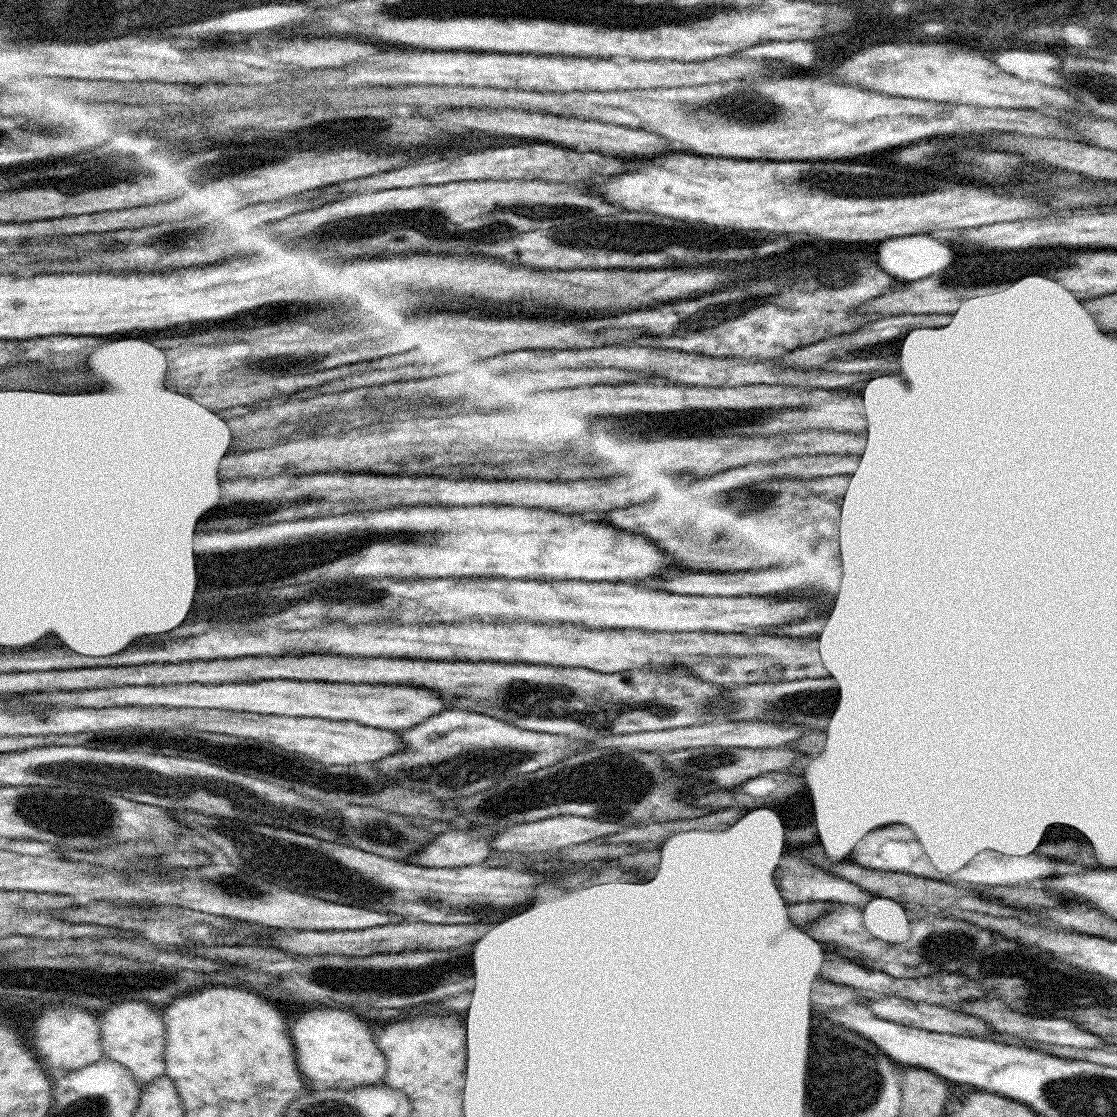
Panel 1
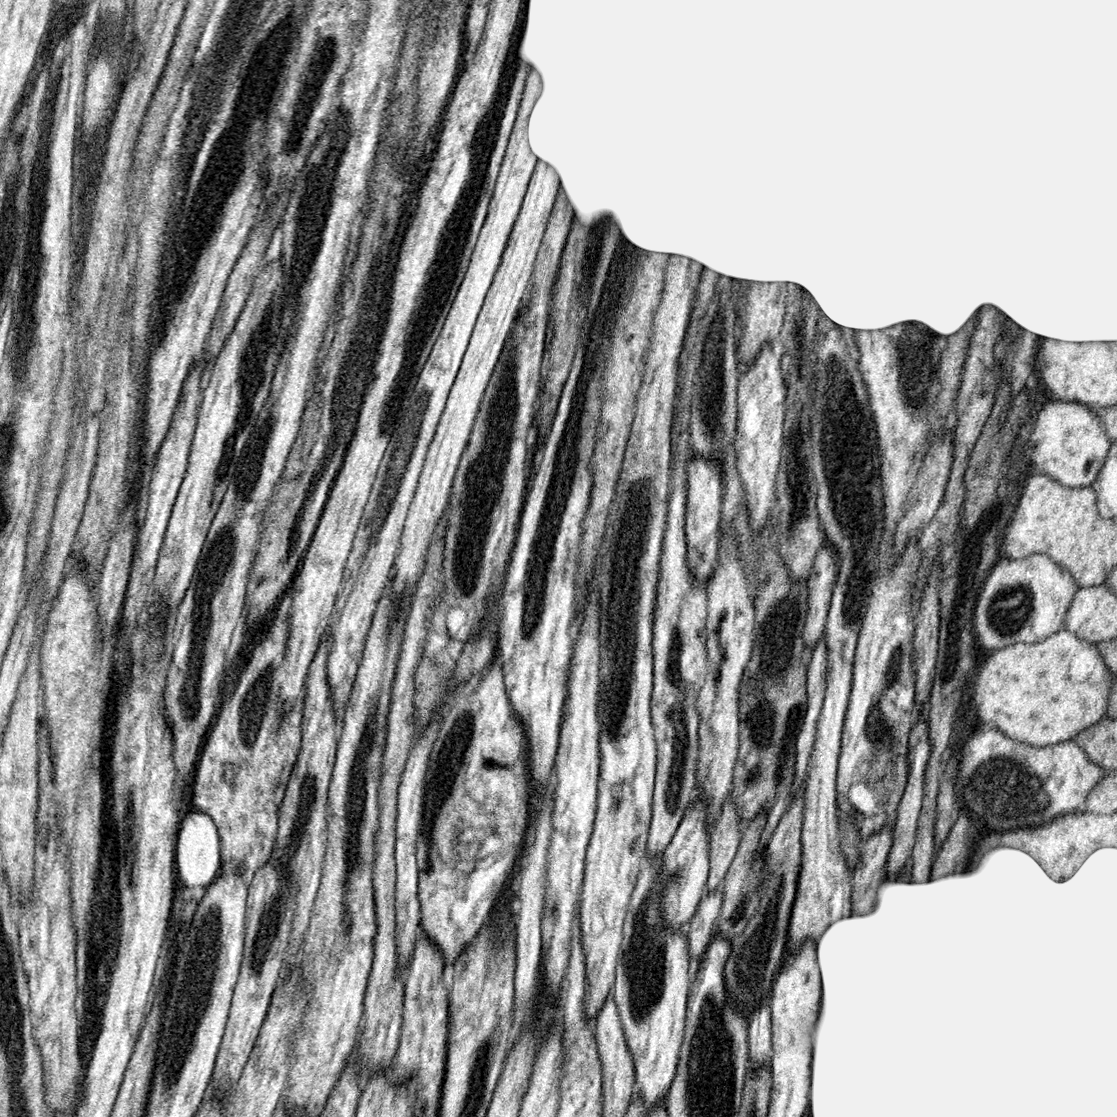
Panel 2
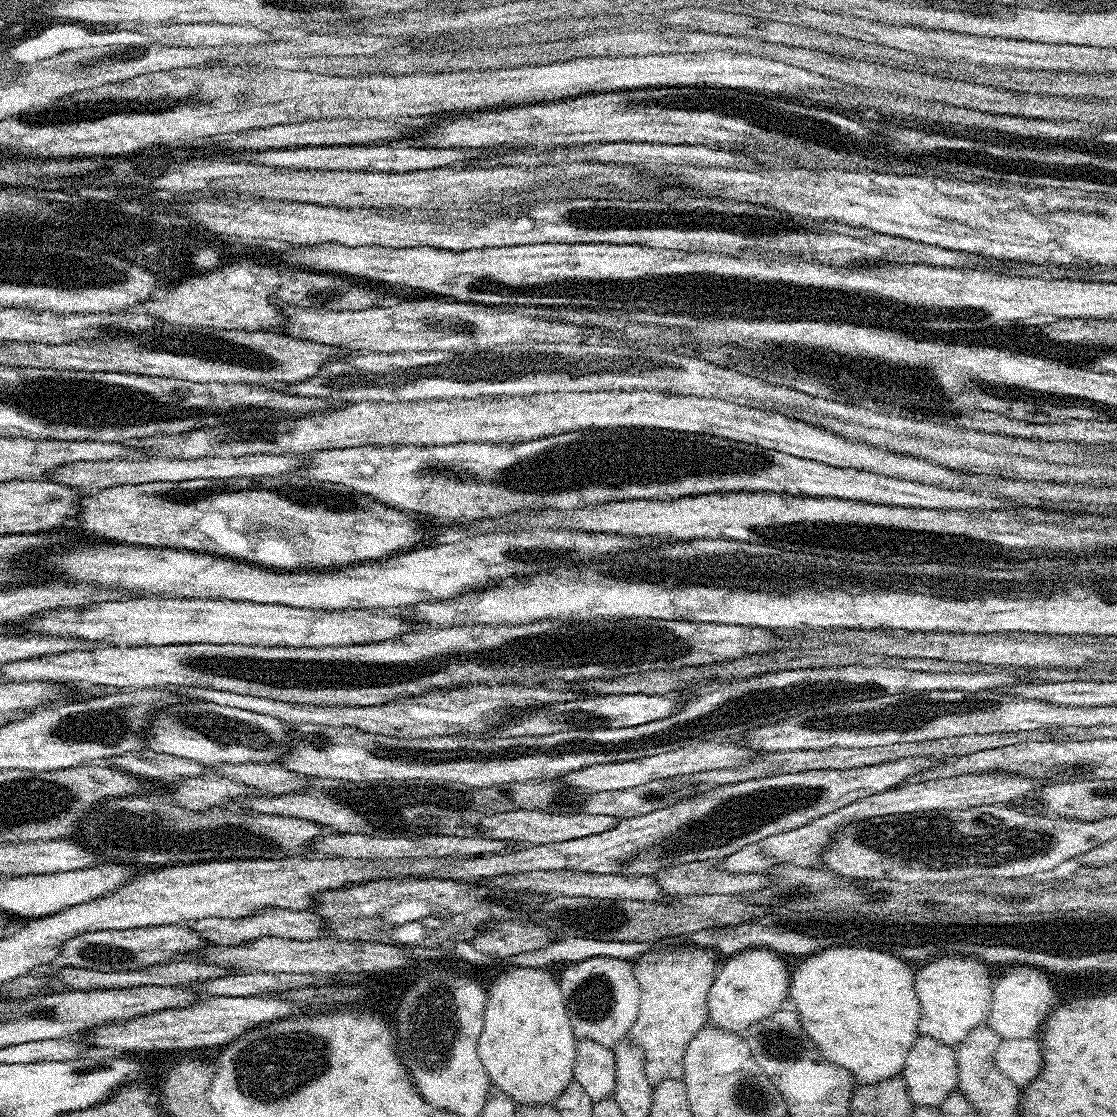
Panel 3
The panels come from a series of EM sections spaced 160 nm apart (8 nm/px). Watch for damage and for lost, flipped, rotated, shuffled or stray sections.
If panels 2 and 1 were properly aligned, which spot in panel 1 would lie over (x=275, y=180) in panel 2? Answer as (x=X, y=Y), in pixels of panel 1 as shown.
(x=248, y=211)

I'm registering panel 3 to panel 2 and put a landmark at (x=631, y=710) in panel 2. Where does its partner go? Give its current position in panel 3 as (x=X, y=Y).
(x=457, y=676)

